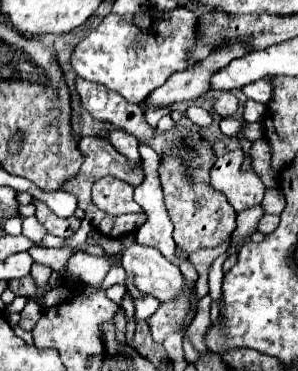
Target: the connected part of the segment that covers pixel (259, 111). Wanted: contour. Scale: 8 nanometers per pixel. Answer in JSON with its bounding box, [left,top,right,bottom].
[243,100,267,122]

